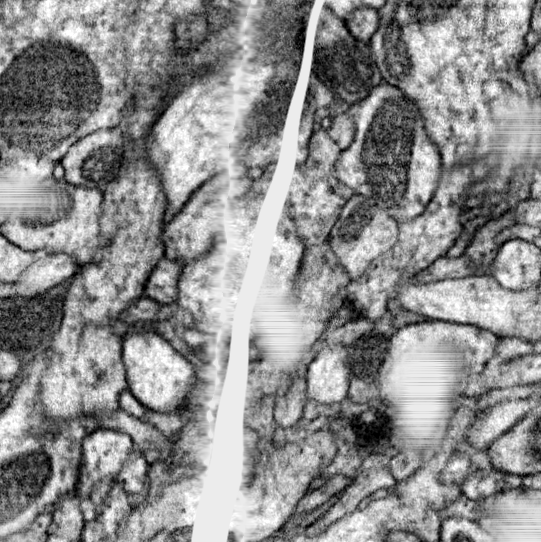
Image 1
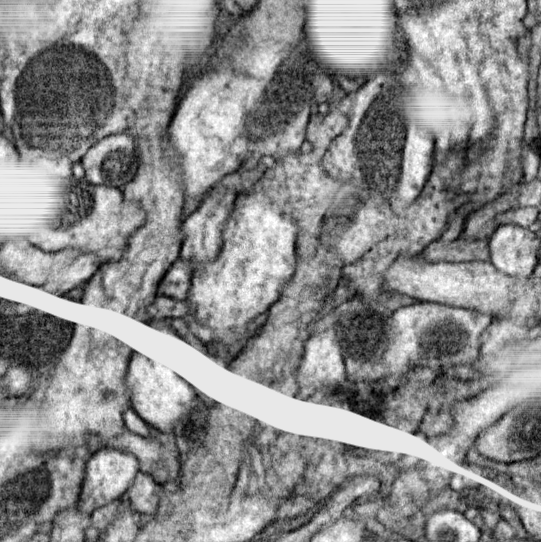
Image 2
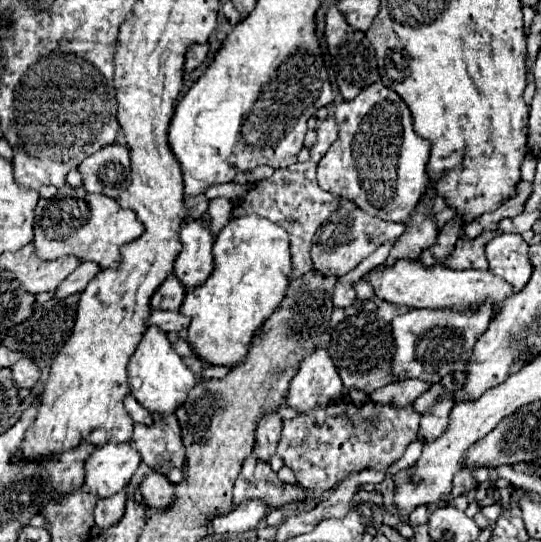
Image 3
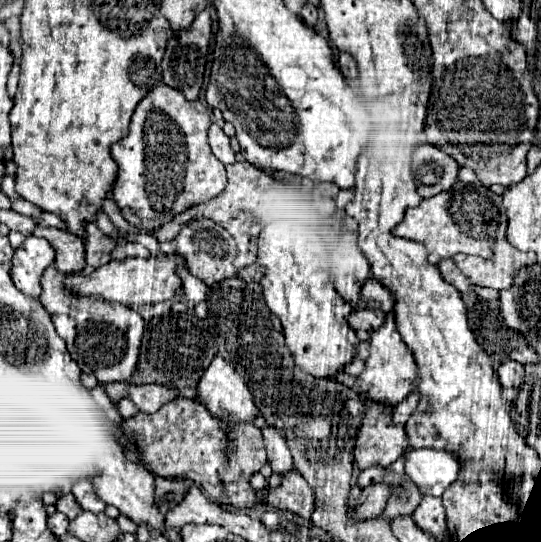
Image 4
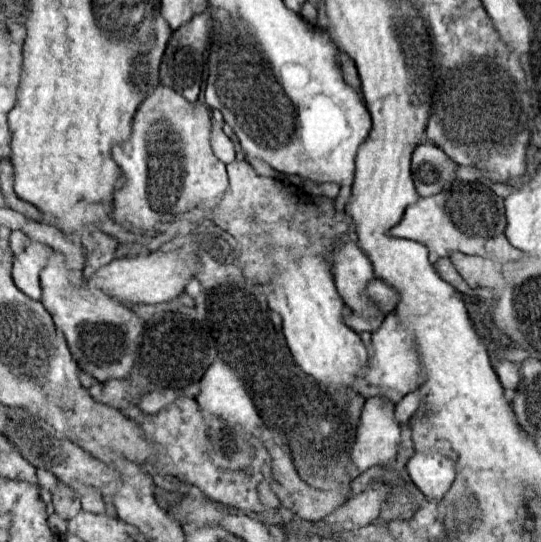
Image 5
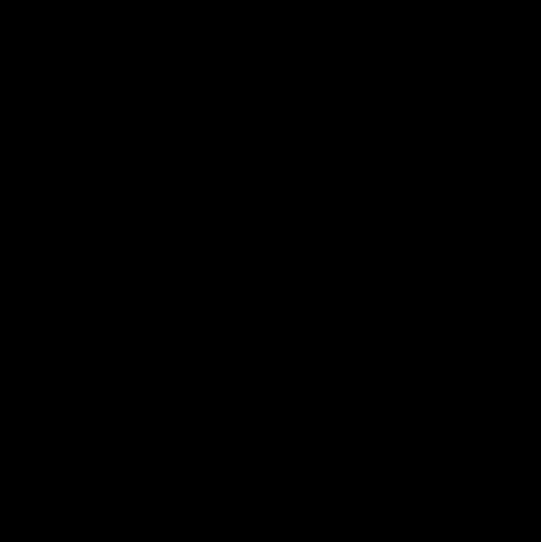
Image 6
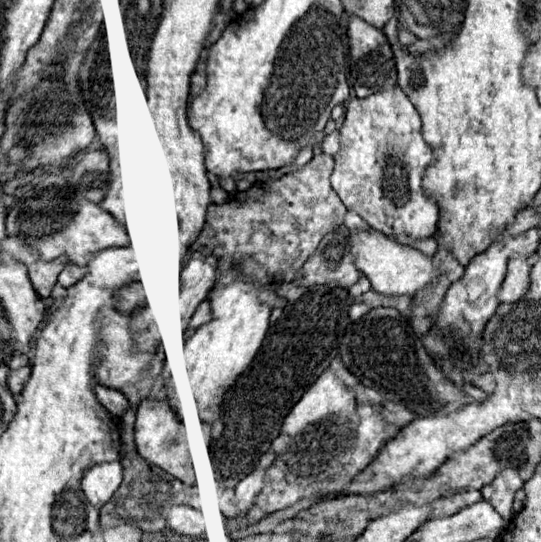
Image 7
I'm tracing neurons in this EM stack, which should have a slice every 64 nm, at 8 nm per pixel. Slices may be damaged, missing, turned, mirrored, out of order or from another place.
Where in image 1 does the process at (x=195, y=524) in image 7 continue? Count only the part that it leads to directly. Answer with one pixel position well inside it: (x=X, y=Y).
(x=132, y=477)

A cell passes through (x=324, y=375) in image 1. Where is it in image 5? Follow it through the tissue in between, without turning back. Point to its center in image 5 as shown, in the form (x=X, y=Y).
(x=232, y=418)

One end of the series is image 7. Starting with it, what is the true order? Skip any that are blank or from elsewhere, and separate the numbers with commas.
7, 5, 4, 3, 2, 1

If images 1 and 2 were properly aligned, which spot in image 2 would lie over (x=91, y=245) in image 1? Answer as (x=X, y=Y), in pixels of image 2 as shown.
(x=111, y=245)

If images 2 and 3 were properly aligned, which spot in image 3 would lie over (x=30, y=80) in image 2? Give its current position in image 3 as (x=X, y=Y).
(x=27, y=87)

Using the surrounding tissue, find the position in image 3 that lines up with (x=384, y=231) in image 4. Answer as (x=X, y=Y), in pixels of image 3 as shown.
(x=156, y=231)

